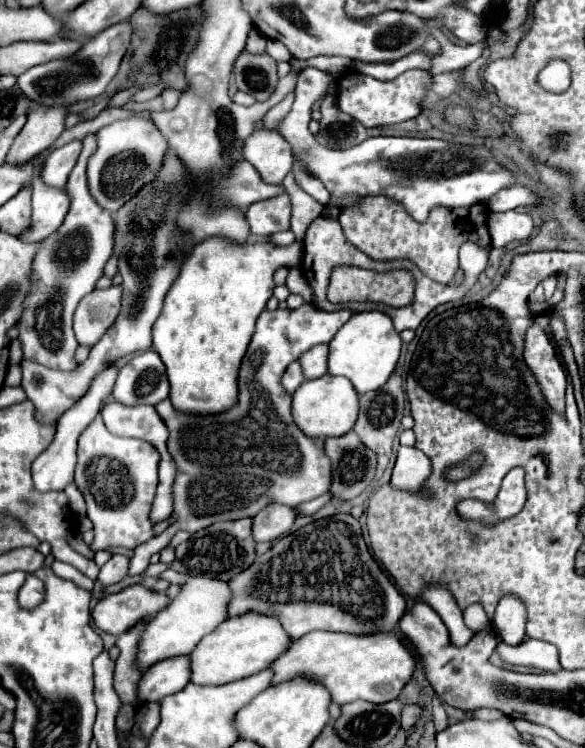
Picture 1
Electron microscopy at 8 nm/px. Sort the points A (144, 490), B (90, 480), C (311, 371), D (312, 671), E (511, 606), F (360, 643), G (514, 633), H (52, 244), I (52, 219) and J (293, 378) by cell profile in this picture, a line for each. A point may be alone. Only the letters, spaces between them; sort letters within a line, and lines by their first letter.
A B
C
D F
E G
H
I
J

